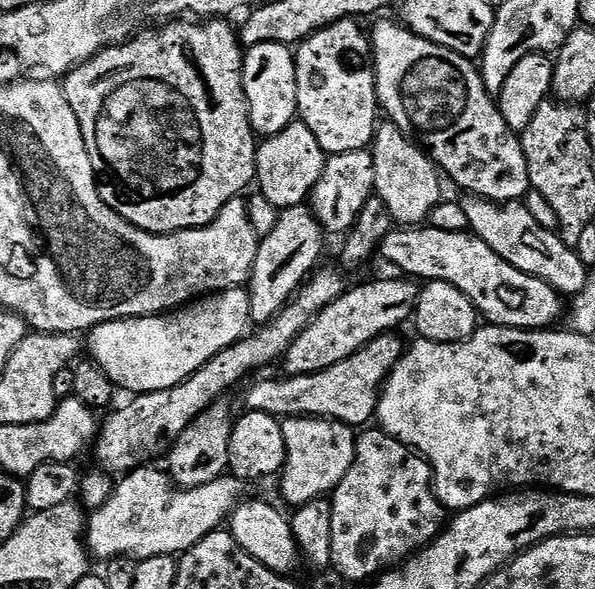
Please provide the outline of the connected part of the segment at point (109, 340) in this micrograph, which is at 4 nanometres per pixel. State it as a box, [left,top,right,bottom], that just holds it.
[89,287,251,394]

